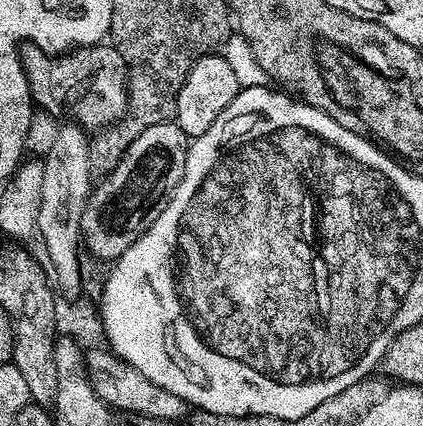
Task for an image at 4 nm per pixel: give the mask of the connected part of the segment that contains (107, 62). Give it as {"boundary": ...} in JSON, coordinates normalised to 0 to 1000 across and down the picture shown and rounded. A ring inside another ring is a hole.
{"boundary":[[[236,99],[132,131],[97,120],[83,103],[57,101],[50,150],[50,167],[73,195],[80,242],[111,254],[128,239],[132,216],[158,242],[168,270],[161,275],[199,305],[258,300],[300,270],[300,150],[260,101]]]}

